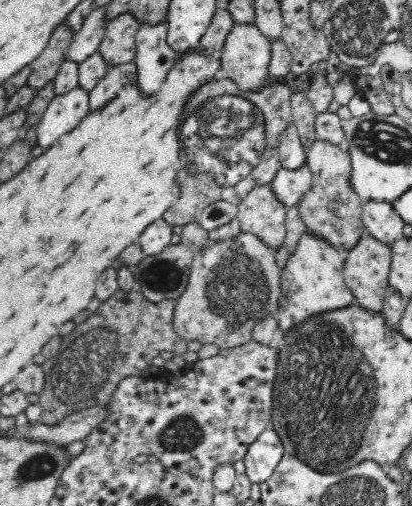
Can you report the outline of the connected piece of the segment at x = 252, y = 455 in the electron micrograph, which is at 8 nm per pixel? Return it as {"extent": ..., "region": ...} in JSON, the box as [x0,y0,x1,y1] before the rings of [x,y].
{"extent":[243,430,284,484],"region":[[[264,430],[247,448],[243,458],[245,474],[252,483],[260,484],[269,480],[284,453],[283,443],[276,430]]]}

